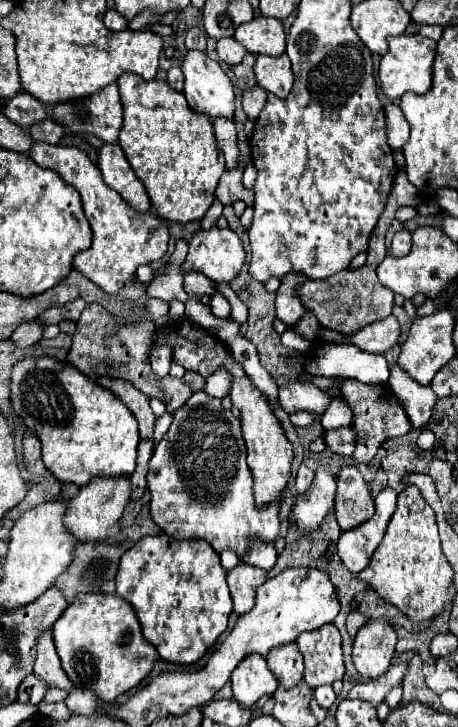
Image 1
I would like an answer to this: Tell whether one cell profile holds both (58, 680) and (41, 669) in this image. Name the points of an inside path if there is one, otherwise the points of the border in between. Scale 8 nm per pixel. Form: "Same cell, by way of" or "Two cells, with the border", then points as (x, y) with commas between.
Same cell, by way of (52, 671)

